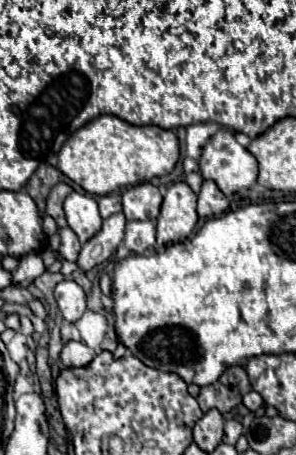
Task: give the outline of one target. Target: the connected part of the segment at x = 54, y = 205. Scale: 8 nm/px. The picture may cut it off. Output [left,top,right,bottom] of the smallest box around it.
[45,182,71,228]

